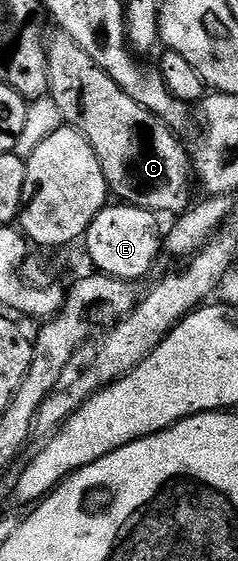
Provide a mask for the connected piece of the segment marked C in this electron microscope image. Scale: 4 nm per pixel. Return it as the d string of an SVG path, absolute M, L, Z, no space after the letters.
M61 32L55 33L55 38L49 39L46 46L46 76L48 79L48 97L56 102L56 106L60 110L60 116L63 123L67 126L73 126L83 134L92 144L92 148L96 152L96 156L100 160L100 168L104 168L104 176L106 183L110 185L111 195L119 203L139 206L141 209L157 212L159 215L170 214L169 216L177 216L191 205L190 202L190 178L192 182L192 154L189 149L182 147L182 142L177 133L171 130L162 119L158 118L148 108L144 108L140 104L136 104L136 100L132 100L132 96L128 96L128 92L124 92L124 88L120 88L120 84L116 84L116 80L112 80L112 76L108 76L108 72L104 72L104 68L100 68L100 64L96 64L96 60L92 60L92 56L88 56L88 52L84 52L84 48L80 48L80 44L76 44L76 40L72 40L72 36Z

